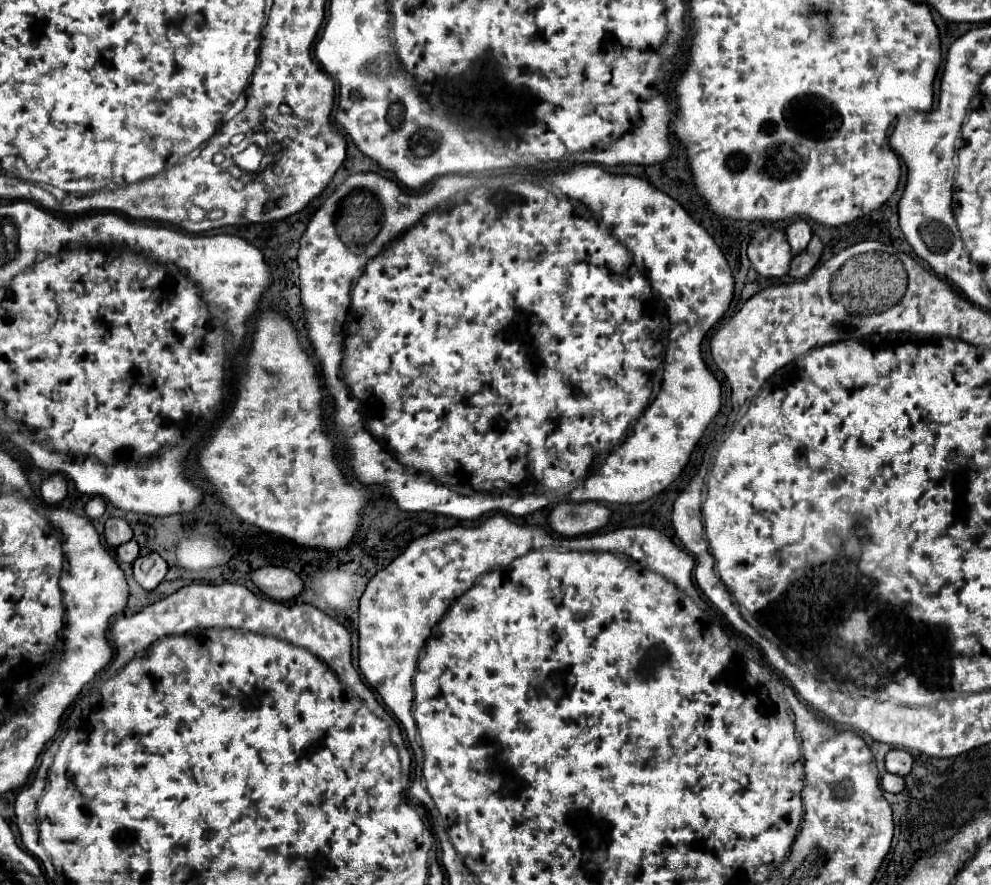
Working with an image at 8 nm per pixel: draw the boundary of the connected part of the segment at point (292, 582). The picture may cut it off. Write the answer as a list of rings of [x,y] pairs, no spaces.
[[[266,566],[266,568],[252,572],[250,578],[264,594],[268,594],[274,600],[300,596],[304,590],[304,582],[288,568],[284,570],[284,568]]]

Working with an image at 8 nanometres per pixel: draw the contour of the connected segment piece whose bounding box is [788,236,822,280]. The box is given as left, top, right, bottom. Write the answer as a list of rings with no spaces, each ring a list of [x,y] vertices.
[[[814,236],[814,238],[810,240],[808,248],[806,248],[804,252],[800,252],[800,254],[792,260],[792,266],[790,266],[790,272],[788,272],[788,274],[790,274],[792,278],[796,278],[796,280],[806,278],[806,276],[814,270],[814,266],[818,264],[820,254],[822,254],[822,242],[820,242],[818,236]]]

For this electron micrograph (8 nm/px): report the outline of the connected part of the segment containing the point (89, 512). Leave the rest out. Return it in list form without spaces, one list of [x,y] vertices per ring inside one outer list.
[[[92,498],[88,504],[86,504],[86,516],[90,518],[90,520],[96,520],[96,518],[100,518],[102,514],[104,514],[104,510],[106,510],[106,504],[104,504],[104,500],[102,498]]]

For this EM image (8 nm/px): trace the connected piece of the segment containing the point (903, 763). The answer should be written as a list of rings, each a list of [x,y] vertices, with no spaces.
[[[890,750],[886,754],[886,770],[898,776],[906,776],[912,770],[912,756],[906,750]]]

